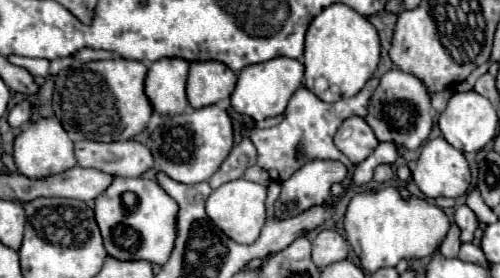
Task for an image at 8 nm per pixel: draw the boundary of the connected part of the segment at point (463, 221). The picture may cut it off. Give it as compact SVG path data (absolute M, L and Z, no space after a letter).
M459 206L455 210L455 218L453 218L453 224L459 226L461 234L459 234L459 240L461 242L471 242L473 240L473 232L477 230L477 218L475 214L467 208L467 206Z

